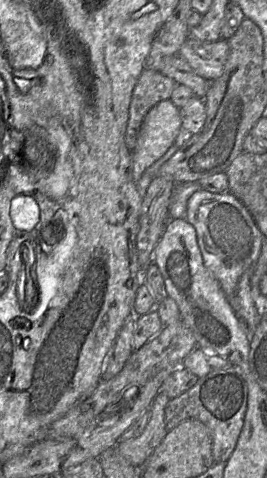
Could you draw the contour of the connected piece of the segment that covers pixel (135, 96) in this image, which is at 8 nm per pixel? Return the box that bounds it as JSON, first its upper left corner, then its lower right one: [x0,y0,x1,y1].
[125,68,178,152]

